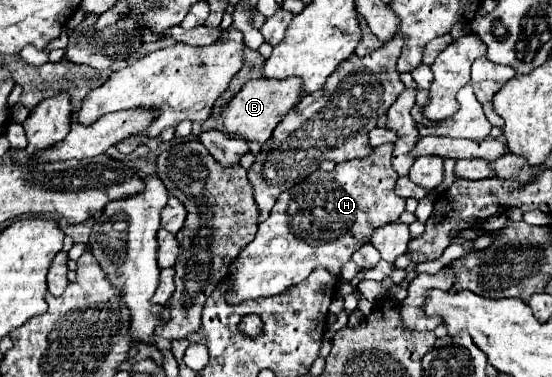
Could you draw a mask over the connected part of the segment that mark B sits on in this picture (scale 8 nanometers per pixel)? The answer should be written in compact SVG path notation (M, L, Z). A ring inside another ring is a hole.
M266 78L248 80L242 90L222 108L222 120L224 120L224 132L232 136L240 136L248 142L260 142L264 144L270 140L276 124L282 120L282 116L296 106L300 100L300 82L298 78L288 78L282 82L266 82Z

